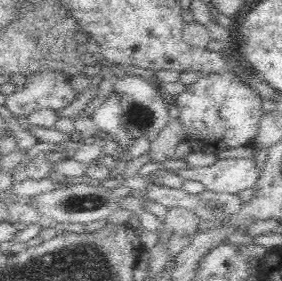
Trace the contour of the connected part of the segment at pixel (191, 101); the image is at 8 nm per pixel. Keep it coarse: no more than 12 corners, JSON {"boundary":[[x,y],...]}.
{"boundary":[[204,74],[175,96],[184,140],[213,154],[252,144],[251,86]]}

